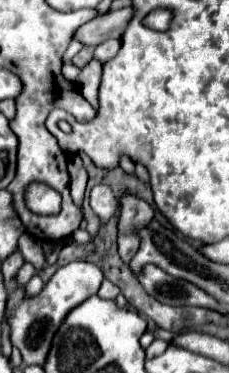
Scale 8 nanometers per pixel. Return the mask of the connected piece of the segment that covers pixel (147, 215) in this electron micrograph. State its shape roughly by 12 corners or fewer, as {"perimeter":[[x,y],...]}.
{"perimeter":[[123,196],[119,256],[129,262],[139,250],[139,228],[153,220],[153,208]]}

